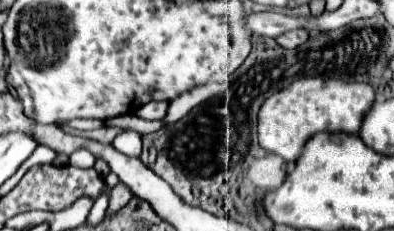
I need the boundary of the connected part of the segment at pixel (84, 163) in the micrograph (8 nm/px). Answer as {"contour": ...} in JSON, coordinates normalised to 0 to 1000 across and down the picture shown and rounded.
{"contour":[[[195,649],[190,667],[180,667],[180,684],[175,684],[175,710],[185,710],[185,719],[206,719],[206,727],[236,727],[236,710],[241,710],[241,675],[231,667],[231,658],[221,658],[221,649]]]}

